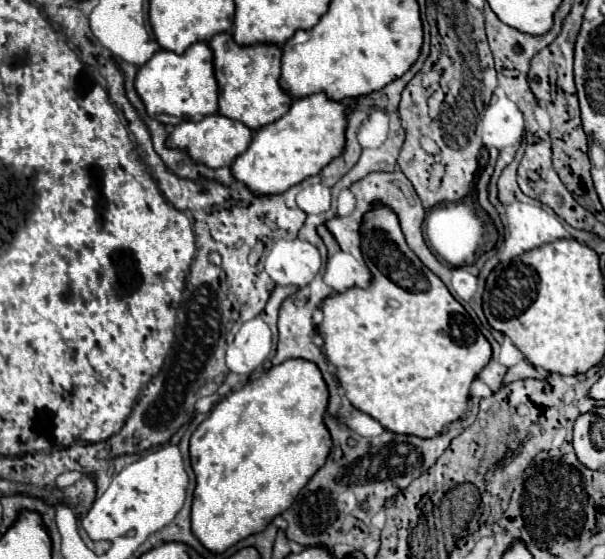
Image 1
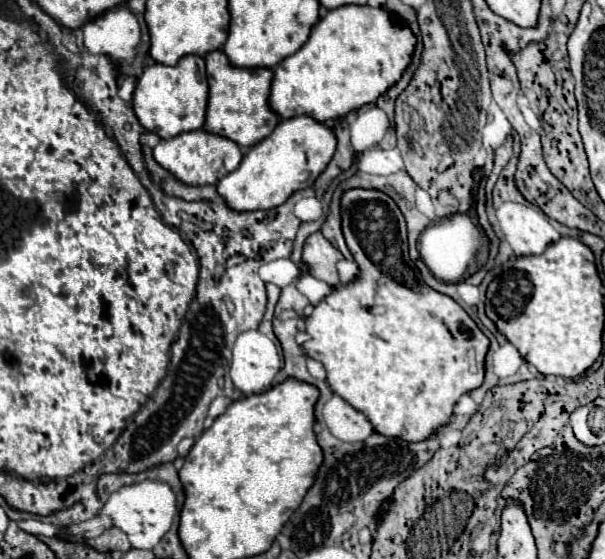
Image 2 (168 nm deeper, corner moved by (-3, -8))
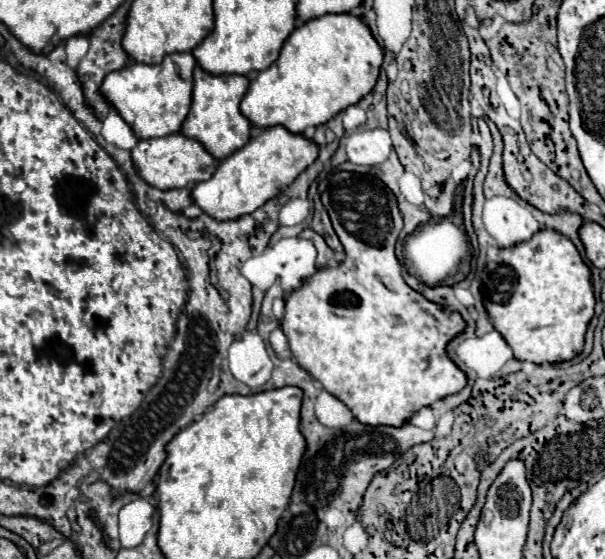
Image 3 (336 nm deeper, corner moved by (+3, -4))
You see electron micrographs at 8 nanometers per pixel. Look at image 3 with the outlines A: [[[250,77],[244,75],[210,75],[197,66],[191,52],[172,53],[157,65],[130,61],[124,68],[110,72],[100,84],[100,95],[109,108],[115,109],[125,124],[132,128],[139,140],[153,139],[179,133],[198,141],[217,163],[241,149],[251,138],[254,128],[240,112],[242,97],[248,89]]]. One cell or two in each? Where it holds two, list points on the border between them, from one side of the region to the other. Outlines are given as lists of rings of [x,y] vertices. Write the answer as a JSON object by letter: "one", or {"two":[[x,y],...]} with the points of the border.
{"A":{"two":[[197,66],[192,71],[191,101],[179,127],[180,131]]}}

